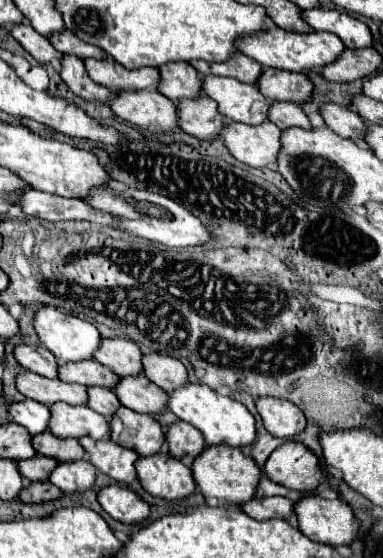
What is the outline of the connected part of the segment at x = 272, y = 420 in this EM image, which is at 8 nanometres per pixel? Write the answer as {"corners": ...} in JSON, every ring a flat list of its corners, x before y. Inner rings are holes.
{"corners":[[259,397,257,411,263,417,265,429,275,437,291,439,305,431,307,419,293,403,273,399,273,397]]}

